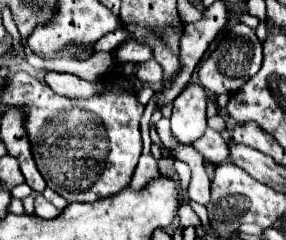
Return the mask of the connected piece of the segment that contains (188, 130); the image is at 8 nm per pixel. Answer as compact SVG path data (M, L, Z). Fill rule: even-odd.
M190 83L176 99L172 111L172 137L182 145L192 145L206 131L206 91Z

